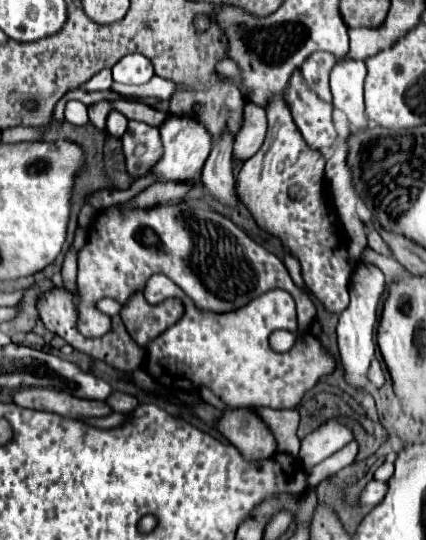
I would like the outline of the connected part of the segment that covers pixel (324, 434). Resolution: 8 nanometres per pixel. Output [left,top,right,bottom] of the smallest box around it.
[299,421,353,467]

